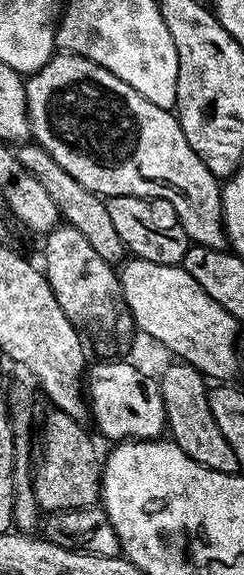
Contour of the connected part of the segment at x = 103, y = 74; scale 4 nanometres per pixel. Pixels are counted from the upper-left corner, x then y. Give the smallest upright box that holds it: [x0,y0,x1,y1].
[25,53,227,249]

